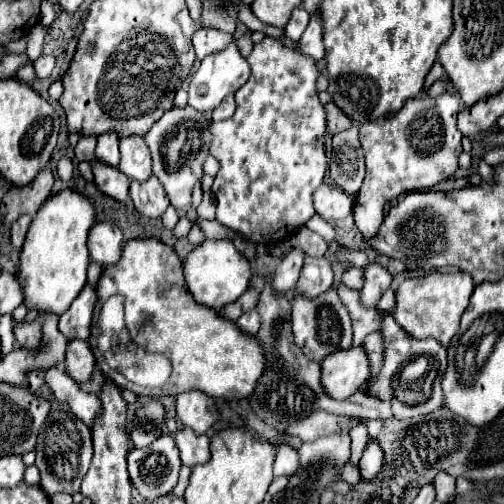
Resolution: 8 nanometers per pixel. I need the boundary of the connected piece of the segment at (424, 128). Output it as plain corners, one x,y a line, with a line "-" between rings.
444,93
440,97
414,97
408,99
406,105
390,119
380,121
366,121
360,127
360,143
366,157
366,177
360,189
360,197
356,197
354,205
354,221
356,227
364,233
364,239
370,239
380,229
382,221
382,209
384,203
390,199
396,199
402,193
408,191
422,191
430,189
436,183
450,179
458,169
458,155
462,153
462,133
456,127
458,113
462,111
462,103
458,95

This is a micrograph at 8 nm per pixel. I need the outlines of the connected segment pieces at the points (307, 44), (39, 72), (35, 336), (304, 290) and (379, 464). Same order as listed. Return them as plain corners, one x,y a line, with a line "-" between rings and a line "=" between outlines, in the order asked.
318,15
312,17
308,29
302,33
300,41
298,41
298,51
302,55
308,55
312,59
324,59
324,45
322,45
322,21
=
42,55
42,57
38,57
38,59
36,59
36,63
34,63
36,77
38,77
38,79
46,79
46,77
52,73
54,63
56,63
56,59
54,59
54,57
50,57
50,55
=
34,319
32,323
18,323
14,327
14,335
20,347
24,349
40,349
42,345
42,327
40,319
=
304,257
304,267
300,273
300,281
296,285
296,295
314,297
328,291
332,285
332,267
326,257
=
376,443
366,445
364,455
360,459
360,475
366,481
372,481
384,467
384,453

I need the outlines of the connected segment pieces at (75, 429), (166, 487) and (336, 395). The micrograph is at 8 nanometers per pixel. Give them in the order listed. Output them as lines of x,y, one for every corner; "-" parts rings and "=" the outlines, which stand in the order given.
50,411
48,419
44,421
44,427
40,427
40,435
36,441
36,467
40,469
40,487
48,493
78,493
80,491
80,483
84,479
84,475
88,473
90,461
92,461
92,433
90,427
84,425
80,419
76,419
76,415
72,415
70,411
=
162,435
150,447
132,449
128,453
132,485
146,501
172,493
178,483
180,465
180,451
172,435
=
352,347
350,351
336,351
322,361
322,383
324,391
332,399
348,399
370,377
370,365
366,351
362,347

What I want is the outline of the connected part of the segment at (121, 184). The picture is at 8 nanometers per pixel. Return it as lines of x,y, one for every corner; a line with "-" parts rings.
92,161
92,171
94,171
94,183
96,187
110,199
124,203
128,199
128,183
130,179
122,175
120,169
104,165
100,161

